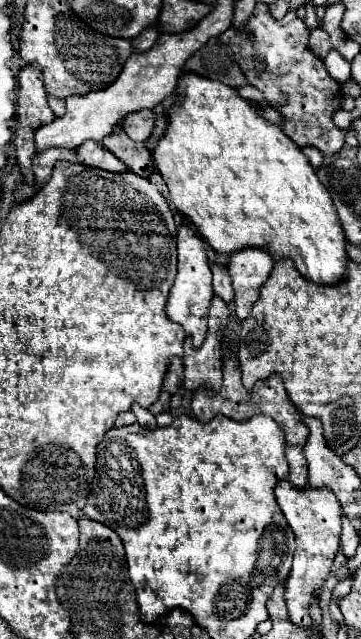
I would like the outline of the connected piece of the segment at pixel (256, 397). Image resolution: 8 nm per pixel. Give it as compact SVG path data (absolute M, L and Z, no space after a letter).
M225 360L225 366L223 366L223 386L219 390L219 394L209 394L209 390L199 390L195 392L193 396L193 402L191 402L191 408L193 408L193 414L199 422L209 422L213 420L215 416L227 416L231 420L237 420L237 422L245 422L257 414L265 414L265 416L271 416L279 426L281 430L285 432L285 438L287 438L287 460L289 460L289 484L293 484L295 488L305 488L307 486L307 460L305 460L305 454L303 454L303 446L307 442L307 436L309 436L309 430L307 426L303 424L301 420L301 414L299 410L295 408L295 404L289 400L285 388L283 388L283 380L279 376L271 376L267 380L261 380L255 384L253 392L247 392L241 384L241 370L239 370L239 362L235 360Z

